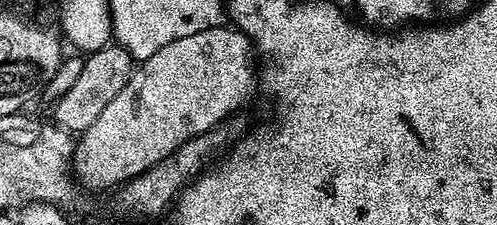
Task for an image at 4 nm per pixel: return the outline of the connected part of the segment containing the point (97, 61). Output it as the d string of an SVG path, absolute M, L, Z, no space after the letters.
M117 42L106 44L100 50L89 53L83 62L83 70L80 78L69 87L68 92L52 104L54 116L53 123L60 128L65 128L71 134L81 134L100 118L100 113L108 107L108 102L124 90L124 86L130 81L130 76L134 72L136 61Z

